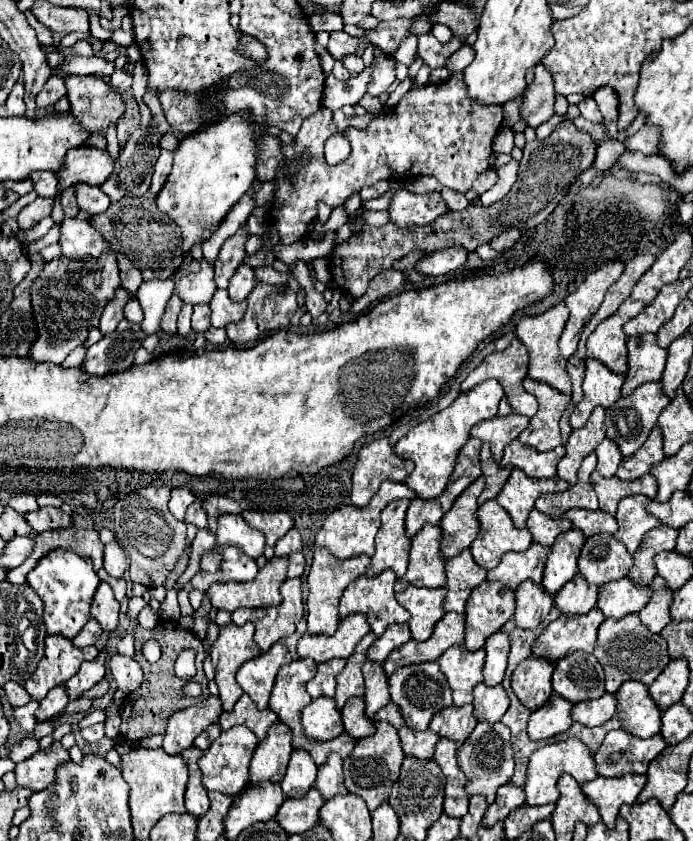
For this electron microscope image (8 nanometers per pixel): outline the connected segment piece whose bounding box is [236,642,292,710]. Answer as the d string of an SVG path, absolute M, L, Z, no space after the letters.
M276 642L268 652L262 652L258 658L248 660L236 674L242 690L256 702L260 710L268 706L268 698L274 686L274 678L280 666L290 664L292 658L282 642Z

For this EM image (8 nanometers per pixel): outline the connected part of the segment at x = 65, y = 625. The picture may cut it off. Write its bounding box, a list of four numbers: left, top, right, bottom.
[26,548,100,638]

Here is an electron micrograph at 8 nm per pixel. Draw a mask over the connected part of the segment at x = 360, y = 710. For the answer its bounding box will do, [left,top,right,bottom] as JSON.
[342,698,374,740]

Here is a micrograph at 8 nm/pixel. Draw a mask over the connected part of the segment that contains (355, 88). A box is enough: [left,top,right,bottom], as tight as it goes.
[322,59,375,112]

